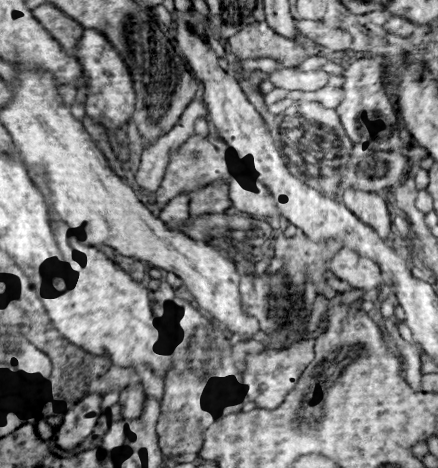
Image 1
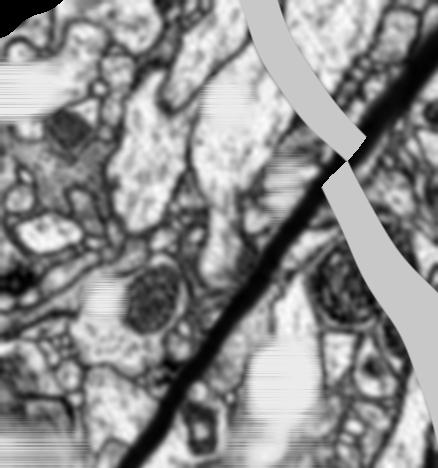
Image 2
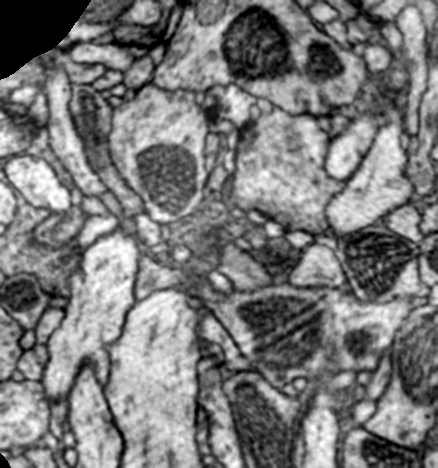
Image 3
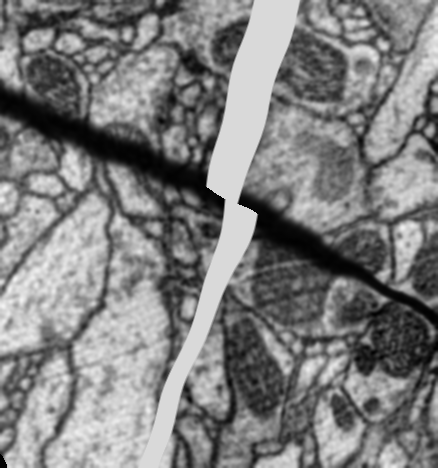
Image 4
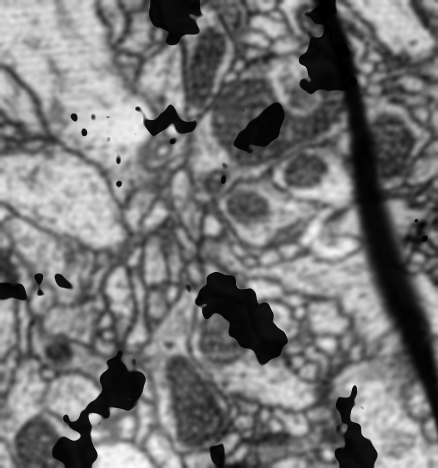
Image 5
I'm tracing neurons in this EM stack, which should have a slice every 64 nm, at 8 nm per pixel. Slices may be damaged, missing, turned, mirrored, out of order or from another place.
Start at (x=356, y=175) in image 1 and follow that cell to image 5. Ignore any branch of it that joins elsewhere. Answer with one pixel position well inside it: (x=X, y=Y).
(x=433, y=161)

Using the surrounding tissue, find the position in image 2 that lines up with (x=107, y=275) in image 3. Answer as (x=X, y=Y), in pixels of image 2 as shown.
(x=146, y=181)

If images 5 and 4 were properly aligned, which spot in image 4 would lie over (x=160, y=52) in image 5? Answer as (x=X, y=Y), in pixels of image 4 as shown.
(x=207, y=406)

